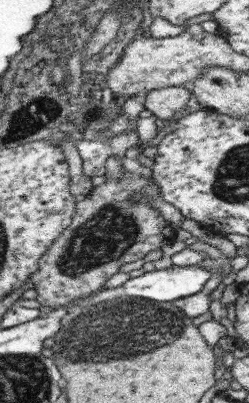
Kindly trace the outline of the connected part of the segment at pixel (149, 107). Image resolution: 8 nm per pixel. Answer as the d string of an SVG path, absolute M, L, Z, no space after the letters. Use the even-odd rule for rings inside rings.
M178 86L147 91L143 104L144 114L153 115L156 119L168 122L175 112L185 108L189 96L185 88Z

